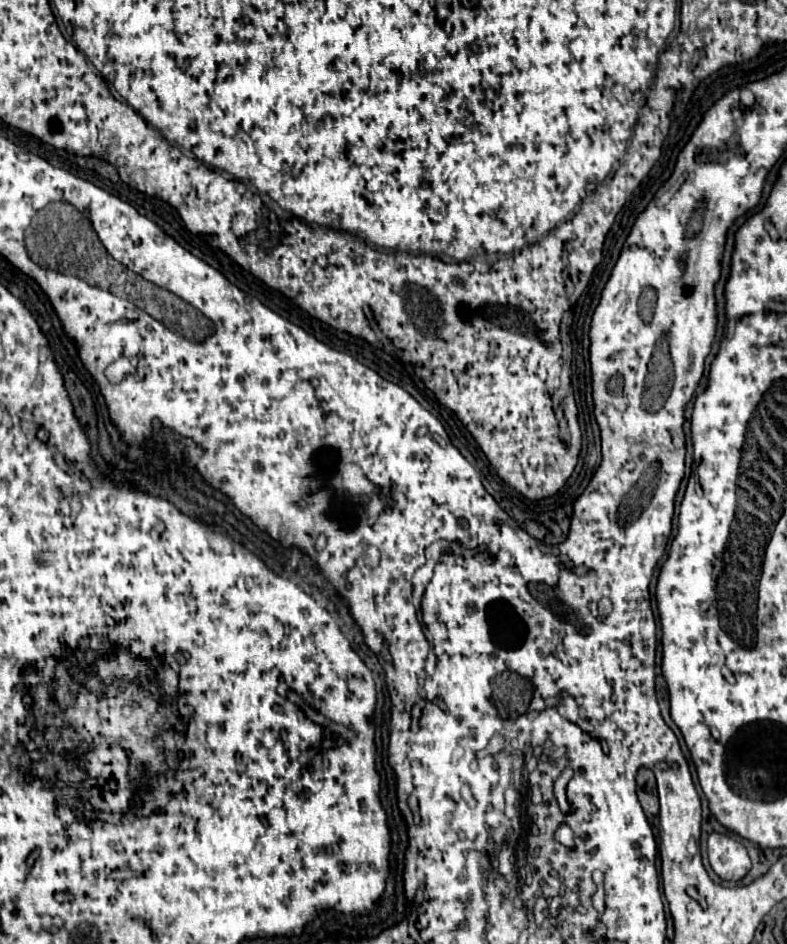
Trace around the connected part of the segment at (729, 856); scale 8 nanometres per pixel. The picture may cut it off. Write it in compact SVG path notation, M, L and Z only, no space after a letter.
M722 833L708 837L708 861L724 881L740 881L750 871L750 857L744 845Z

